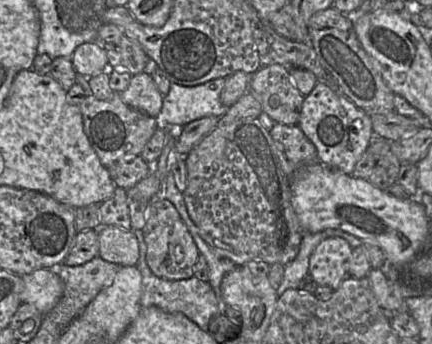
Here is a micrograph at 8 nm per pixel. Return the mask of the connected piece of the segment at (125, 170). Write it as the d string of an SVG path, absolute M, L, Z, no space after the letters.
M127 155L108 167L108 172L117 187L127 191L148 176L151 165L141 155Z

